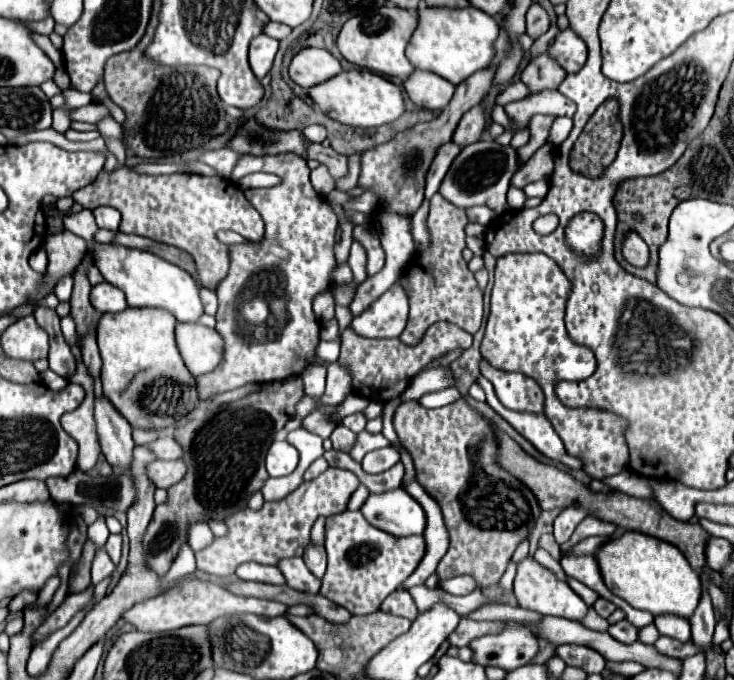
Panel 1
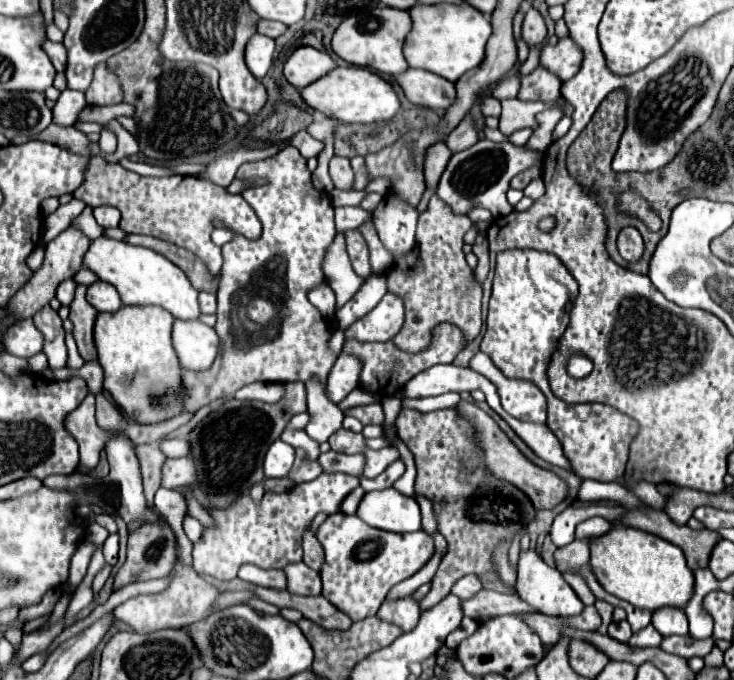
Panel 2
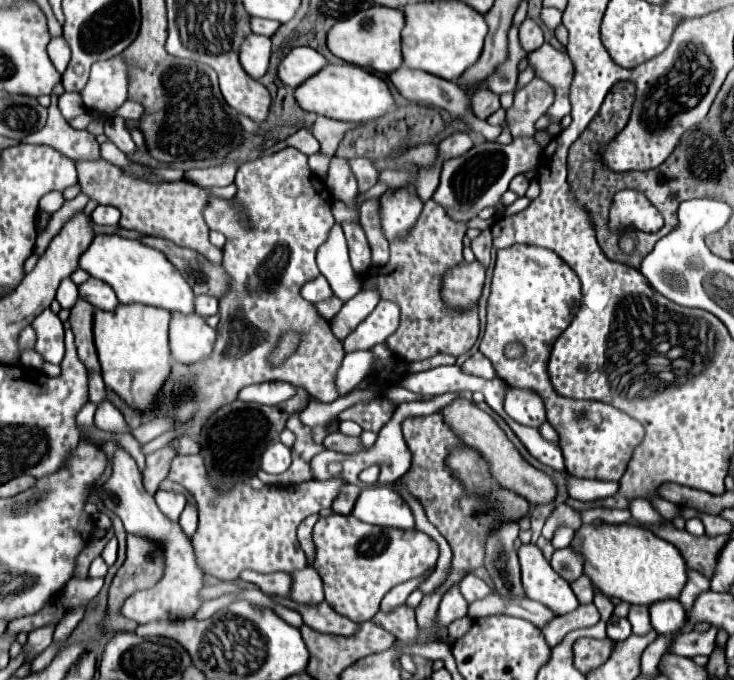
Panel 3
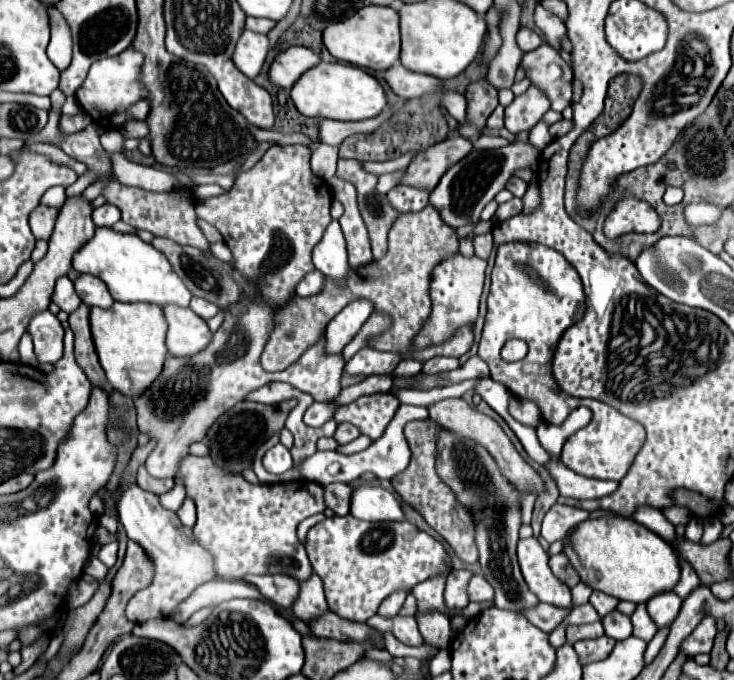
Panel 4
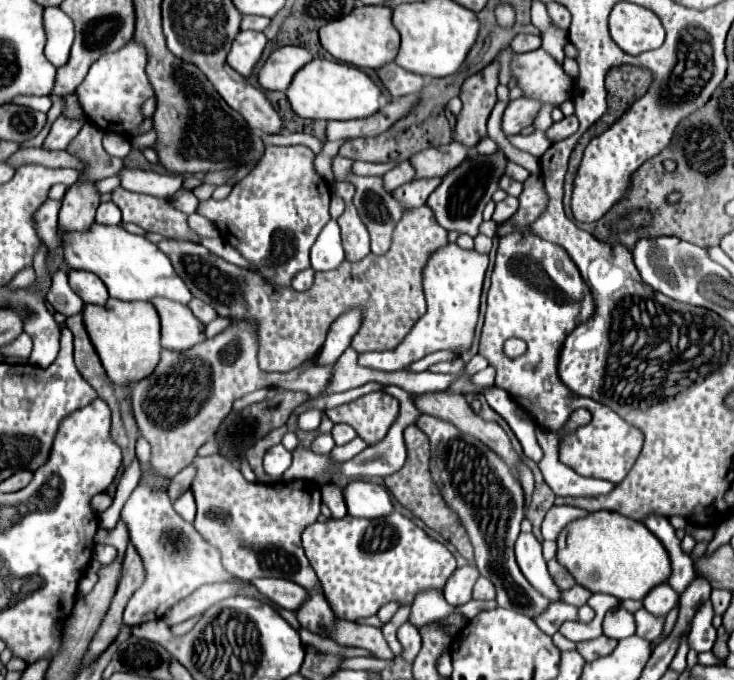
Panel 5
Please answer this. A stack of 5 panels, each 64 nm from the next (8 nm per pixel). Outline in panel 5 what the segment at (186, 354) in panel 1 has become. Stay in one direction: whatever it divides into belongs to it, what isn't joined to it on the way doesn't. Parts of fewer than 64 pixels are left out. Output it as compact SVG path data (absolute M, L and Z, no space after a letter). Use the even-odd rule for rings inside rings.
M150 300L160 316L162 326L162 348L186 350L198 342L204 342L204 326L192 314L186 304L176 304L174 300Z

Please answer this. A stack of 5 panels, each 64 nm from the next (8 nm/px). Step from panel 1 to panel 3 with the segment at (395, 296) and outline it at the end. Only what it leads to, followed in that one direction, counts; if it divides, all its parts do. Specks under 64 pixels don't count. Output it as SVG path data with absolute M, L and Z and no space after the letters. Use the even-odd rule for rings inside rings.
M380 302L374 312L344 340L344 350L368 350L396 332L400 310L392 302Z

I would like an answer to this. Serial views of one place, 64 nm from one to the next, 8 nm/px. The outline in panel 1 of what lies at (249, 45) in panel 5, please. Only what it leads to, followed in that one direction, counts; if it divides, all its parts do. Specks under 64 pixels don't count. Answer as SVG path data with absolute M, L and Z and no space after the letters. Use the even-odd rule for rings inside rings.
M260 34L250 42L248 60L250 60L250 68L252 68L254 76L258 76L258 80L262 80L270 72L276 52L278 52L278 42L266 34Z

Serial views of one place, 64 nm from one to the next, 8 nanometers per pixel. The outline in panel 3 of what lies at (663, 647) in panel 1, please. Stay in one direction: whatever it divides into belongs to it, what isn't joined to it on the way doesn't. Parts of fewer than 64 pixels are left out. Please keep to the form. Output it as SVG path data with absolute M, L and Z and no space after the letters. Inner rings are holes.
M710 626L708 632L688 632L680 634L672 642L672 652L678 656L710 656L714 650L714 640L716 640L716 628Z

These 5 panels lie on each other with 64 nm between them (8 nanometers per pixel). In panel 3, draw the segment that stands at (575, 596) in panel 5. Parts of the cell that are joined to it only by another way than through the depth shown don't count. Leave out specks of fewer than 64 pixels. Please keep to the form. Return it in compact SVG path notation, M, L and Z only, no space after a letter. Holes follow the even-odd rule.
M580 576L576 582L572 582L572 590L574 590L580 604L590 604L592 602L594 588L592 588L592 582L586 576Z

